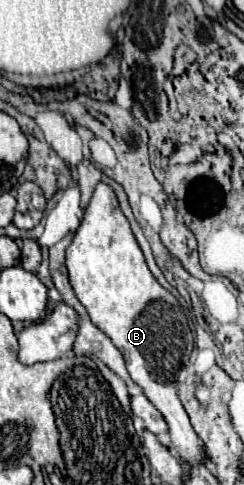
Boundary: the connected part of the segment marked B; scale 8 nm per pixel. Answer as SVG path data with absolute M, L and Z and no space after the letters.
M105 183L95 187L85 217L67 247L67 271L75 297L87 309L93 325L97 325L121 351L131 379L165 417L179 457L189 465L197 465L203 459L201 441L175 389L175 367L177 371L181 369L183 355L191 347L193 335L179 301L151 275L129 221L119 209L113 189Z

